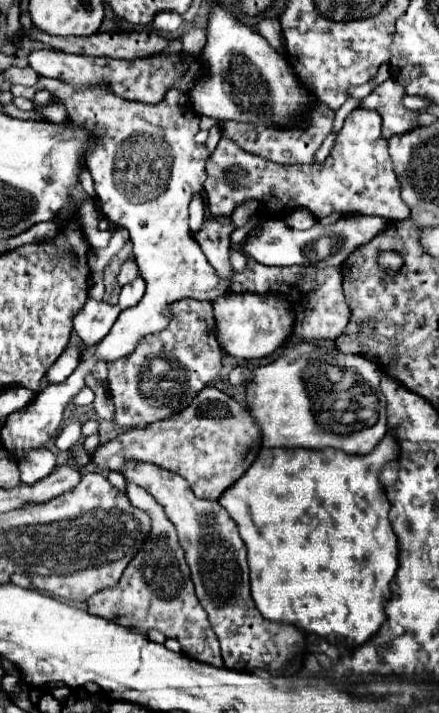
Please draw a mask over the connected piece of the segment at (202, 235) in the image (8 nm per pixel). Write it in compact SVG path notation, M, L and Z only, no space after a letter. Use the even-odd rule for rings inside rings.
M207 220L195 232L195 240L201 246L203 254L207 256L209 264L225 280L229 280L233 274L233 268L229 264L229 248L231 248L233 230L235 226L232 223L221 224L217 220Z

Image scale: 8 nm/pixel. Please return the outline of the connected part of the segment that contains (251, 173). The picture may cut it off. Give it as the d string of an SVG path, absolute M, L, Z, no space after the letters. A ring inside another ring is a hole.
M353 110L333 148L331 154L323 164L303 164L303 166L279 166L275 162L267 162L259 156L247 154L235 142L229 138L221 138L217 150L209 156L207 160L207 182L205 182L205 192L207 192L207 208L213 218L221 216L231 216L235 206L247 198L263 198L263 208L273 212L273 206L277 204L277 212L289 212L291 208L307 208L313 212L313 216L319 220L331 212L339 214L371 214L371 216L381 216L383 218L409 218L409 206L399 198L399 182L395 178L395 172L391 168L391 156L387 152L387 140L381 136L381 118L375 110ZM237 166L241 170L241 178L237 184L229 184L225 178L225 172Z

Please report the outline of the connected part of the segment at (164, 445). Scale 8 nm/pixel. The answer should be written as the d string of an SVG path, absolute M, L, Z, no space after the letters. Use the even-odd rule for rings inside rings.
M207 386L179 414L173 414L161 422L153 422L145 428L127 430L115 440L99 444L95 452L91 452L91 462L105 470L121 470L125 460L151 462L183 476L197 498L219 500L219 496L233 482L237 482L243 472L247 472L259 450L259 426L251 414L231 396L213 386Z

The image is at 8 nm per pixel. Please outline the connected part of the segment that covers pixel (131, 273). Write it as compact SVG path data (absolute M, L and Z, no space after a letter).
M127 260L123 264L123 270L121 270L121 276L127 276L127 280L119 280L121 286L125 286L127 282L133 282L137 278L137 264L133 260Z

